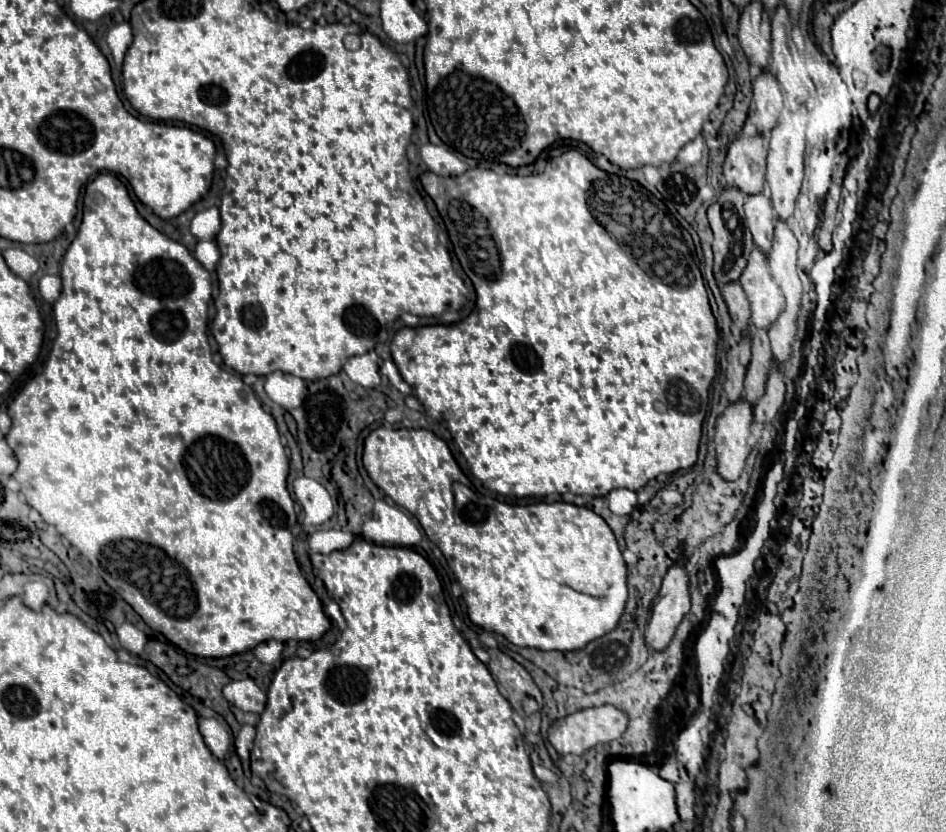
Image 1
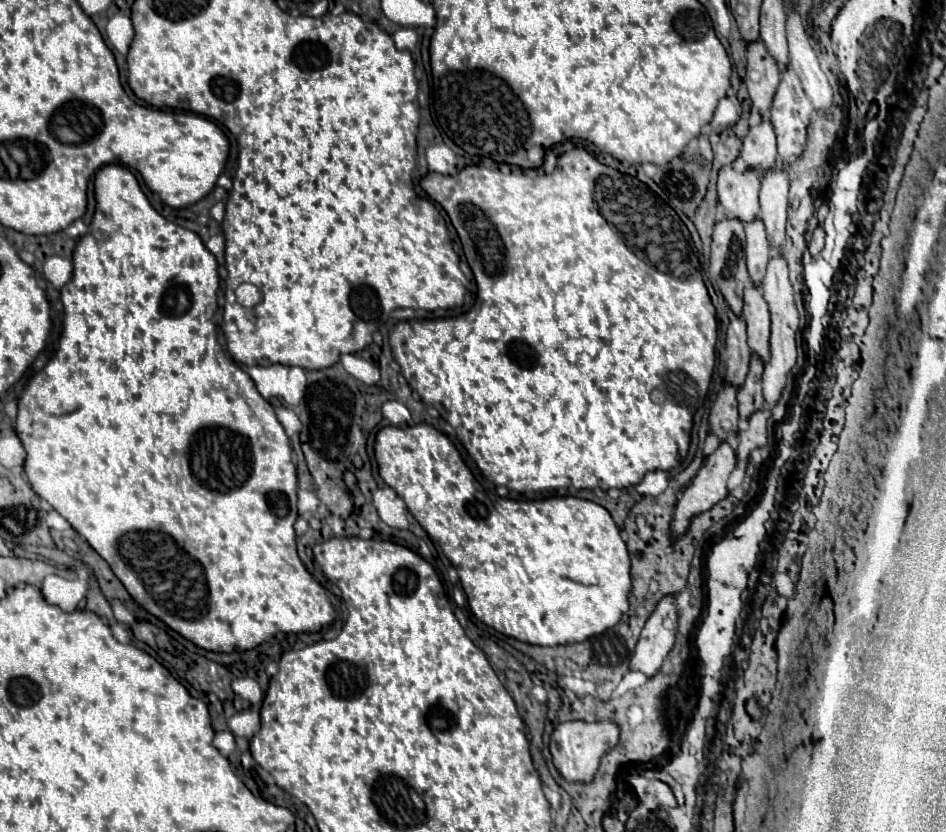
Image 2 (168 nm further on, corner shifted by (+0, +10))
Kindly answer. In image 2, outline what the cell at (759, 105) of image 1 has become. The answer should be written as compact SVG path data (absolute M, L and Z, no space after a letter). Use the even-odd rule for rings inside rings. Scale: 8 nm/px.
M759 120L755 126L749 128L747 136L743 138L741 156L749 168L765 170L771 168L777 160L775 148L775 130L771 128L771 120Z

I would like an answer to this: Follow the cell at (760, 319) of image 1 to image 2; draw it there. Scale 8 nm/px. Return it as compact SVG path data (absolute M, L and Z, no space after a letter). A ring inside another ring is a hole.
M751 284L745 288L745 304L743 316L747 320L747 336L749 346L755 354L761 356L763 362L769 358L769 332L771 332L771 314L767 302L763 300L763 292Z

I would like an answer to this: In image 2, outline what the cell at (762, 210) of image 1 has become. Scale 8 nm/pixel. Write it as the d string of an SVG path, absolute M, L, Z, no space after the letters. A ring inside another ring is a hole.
M755 218L751 224L745 224L747 232L747 270L751 280L761 286L761 280L765 276L767 262L771 258L771 242L767 240L767 230L763 228L763 220Z

